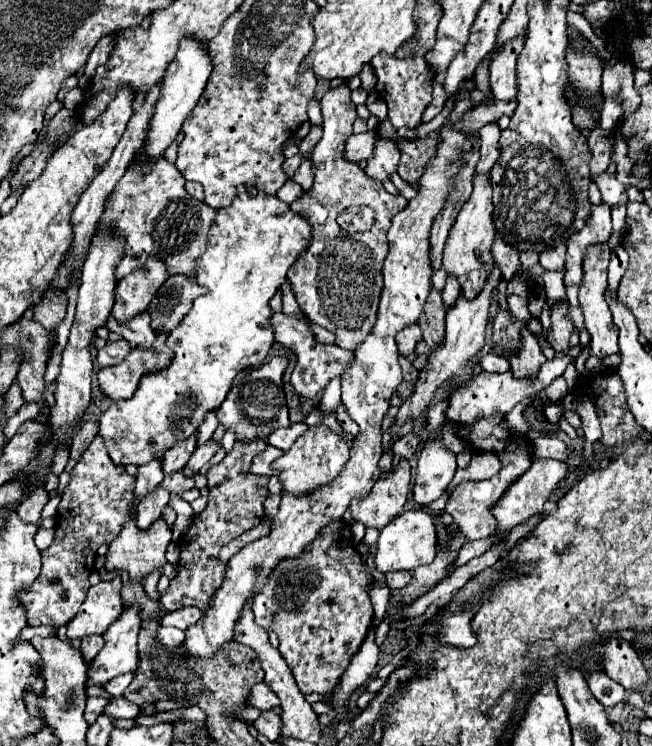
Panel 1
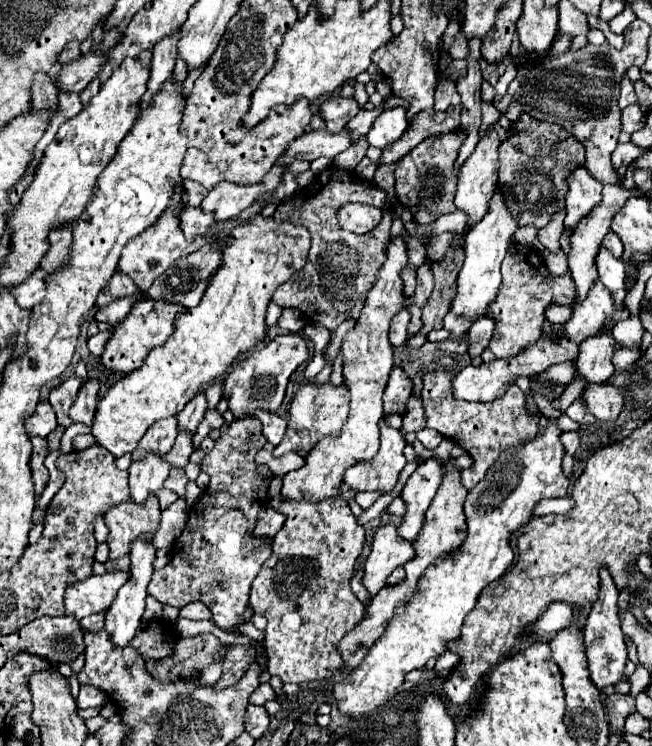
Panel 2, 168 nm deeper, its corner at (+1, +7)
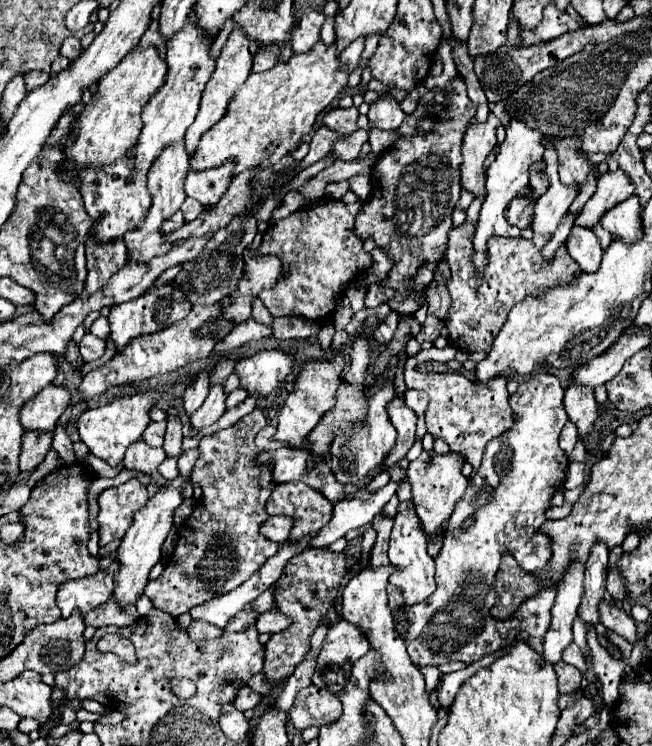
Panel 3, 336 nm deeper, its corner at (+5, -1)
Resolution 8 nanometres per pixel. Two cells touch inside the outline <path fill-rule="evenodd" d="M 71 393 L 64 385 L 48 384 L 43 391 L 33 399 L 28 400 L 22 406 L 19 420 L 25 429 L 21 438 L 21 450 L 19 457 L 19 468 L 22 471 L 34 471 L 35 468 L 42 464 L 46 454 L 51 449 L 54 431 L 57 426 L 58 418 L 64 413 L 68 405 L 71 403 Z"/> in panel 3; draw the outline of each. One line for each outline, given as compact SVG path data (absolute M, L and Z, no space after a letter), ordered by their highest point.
M48 384L21 408L19 420L25 431L55 430L58 418L71 403L70 395L64 385Z
M25 431L21 438L19 468L34 471L51 449L54 431Z

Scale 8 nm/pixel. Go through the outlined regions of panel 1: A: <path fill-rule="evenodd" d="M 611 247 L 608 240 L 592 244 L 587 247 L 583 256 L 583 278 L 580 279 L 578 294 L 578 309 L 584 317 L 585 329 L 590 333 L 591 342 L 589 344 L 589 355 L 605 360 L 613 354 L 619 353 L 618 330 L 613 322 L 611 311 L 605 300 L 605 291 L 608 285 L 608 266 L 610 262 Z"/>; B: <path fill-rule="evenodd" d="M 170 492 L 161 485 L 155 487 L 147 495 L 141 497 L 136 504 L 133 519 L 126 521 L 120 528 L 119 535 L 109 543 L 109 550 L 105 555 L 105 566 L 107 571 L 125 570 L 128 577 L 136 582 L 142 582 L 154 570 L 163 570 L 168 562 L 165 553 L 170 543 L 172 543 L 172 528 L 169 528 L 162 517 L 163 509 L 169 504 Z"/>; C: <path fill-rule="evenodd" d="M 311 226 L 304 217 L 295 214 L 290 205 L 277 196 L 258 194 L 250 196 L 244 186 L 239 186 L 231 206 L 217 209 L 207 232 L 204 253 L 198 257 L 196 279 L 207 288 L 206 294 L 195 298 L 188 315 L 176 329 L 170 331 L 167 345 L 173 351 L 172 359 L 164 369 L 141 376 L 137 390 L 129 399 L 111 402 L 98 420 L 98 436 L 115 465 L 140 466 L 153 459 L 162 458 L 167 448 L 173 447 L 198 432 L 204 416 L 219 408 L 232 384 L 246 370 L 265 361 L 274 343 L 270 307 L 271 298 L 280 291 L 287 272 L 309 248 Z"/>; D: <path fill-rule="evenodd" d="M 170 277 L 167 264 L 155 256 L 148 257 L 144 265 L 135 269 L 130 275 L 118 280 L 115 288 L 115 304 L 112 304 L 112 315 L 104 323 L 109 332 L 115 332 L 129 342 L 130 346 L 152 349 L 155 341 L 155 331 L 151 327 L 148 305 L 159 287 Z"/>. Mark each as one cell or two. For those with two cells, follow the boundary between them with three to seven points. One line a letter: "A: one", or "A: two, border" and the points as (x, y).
A: one
B: two, border (161, 516), (145, 529), (140, 528), (133, 519)
C: one
D: two, border (147, 311), (139, 311), (126, 323), (120, 322), (112, 314)

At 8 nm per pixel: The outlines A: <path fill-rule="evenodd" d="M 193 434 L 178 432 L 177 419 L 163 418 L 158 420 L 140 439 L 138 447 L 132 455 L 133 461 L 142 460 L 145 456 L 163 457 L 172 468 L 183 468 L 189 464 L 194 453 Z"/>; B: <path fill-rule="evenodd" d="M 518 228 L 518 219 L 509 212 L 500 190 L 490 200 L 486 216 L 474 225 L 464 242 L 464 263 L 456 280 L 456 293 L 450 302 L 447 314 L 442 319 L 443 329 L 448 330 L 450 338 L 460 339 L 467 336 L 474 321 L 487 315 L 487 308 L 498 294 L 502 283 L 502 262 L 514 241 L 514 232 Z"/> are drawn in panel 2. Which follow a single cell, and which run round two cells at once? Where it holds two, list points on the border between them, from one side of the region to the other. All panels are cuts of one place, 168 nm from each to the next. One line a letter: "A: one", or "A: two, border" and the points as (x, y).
A: two, border (178, 432), (170, 449), (162, 456)
B: one

